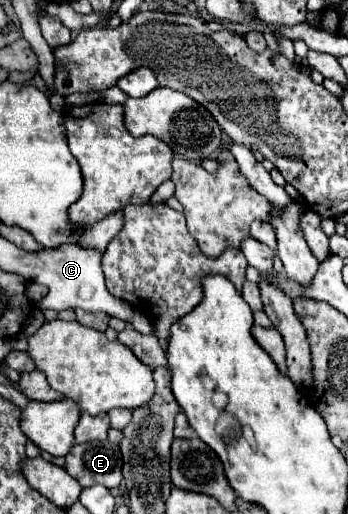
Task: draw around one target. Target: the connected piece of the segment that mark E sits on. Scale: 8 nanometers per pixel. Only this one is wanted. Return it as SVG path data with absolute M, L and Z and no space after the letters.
M109 440L75 444L65 456L65 470L83 486L105 484L117 488L121 484L121 452Z

